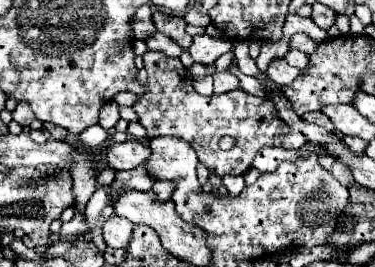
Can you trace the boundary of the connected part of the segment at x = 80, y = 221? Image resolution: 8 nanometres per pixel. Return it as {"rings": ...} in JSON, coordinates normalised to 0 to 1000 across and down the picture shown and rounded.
{"rings":[[[200,787],[195,824],[189,824],[189,831],[173,831],[157,876],[163,876],[163,891],[179,891],[179,884],[189,884],[189,876],[195,876],[195,884],[216,884],[216,876],[227,876],[227,869],[237,869],[237,861],[243,861],[243,846],[237,846],[227,801],[211,794],[211,787]]]}

